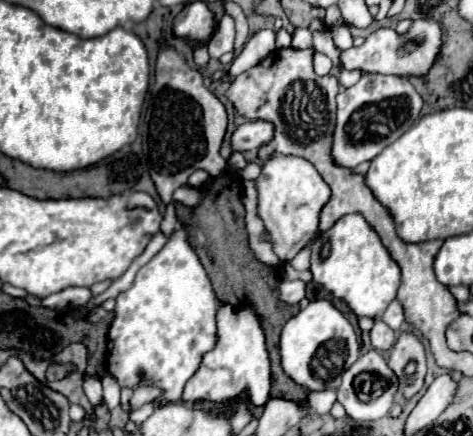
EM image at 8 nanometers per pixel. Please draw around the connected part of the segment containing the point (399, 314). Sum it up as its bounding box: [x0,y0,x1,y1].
[381,299,405,329]

